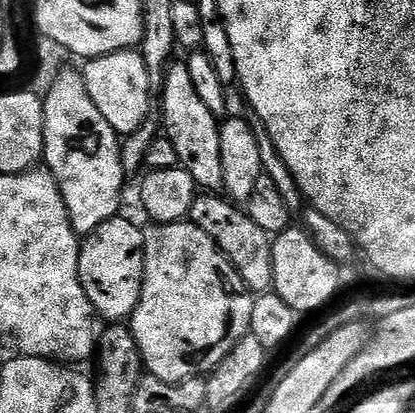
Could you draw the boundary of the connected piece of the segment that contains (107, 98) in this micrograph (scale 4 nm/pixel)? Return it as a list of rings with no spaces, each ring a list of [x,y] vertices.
[[[124,49],[118,53],[86,60],[84,65],[87,95],[91,95],[95,107],[103,111],[103,119],[107,119],[107,123],[110,123],[118,135],[139,131],[141,124],[150,120],[149,97],[153,93],[144,55],[137,49]]]

